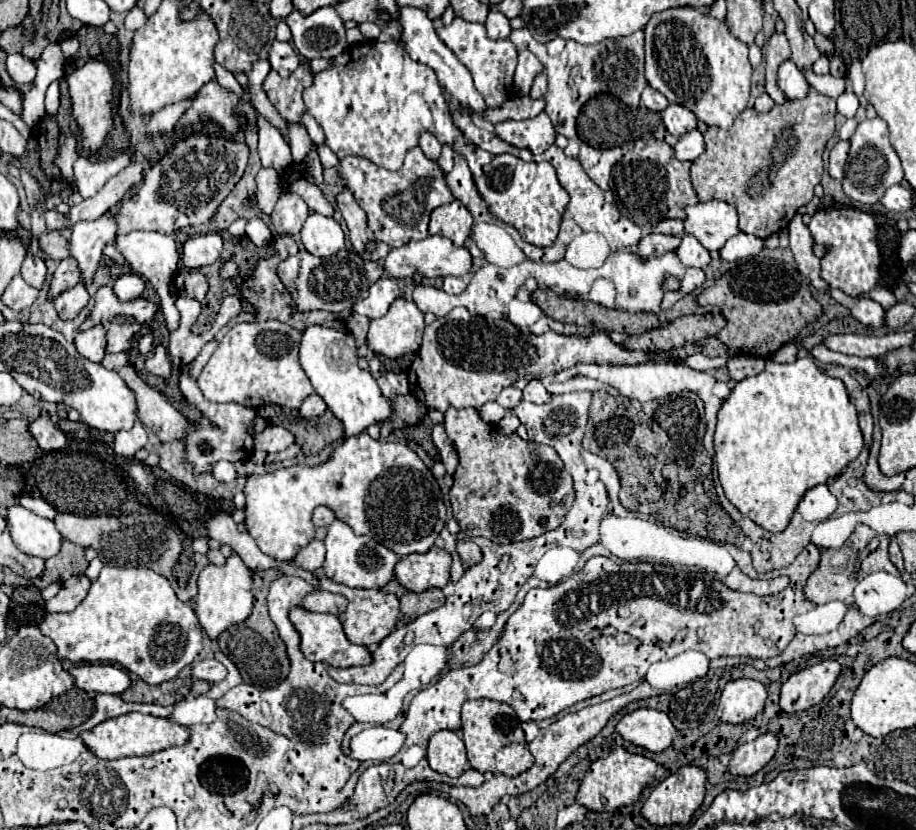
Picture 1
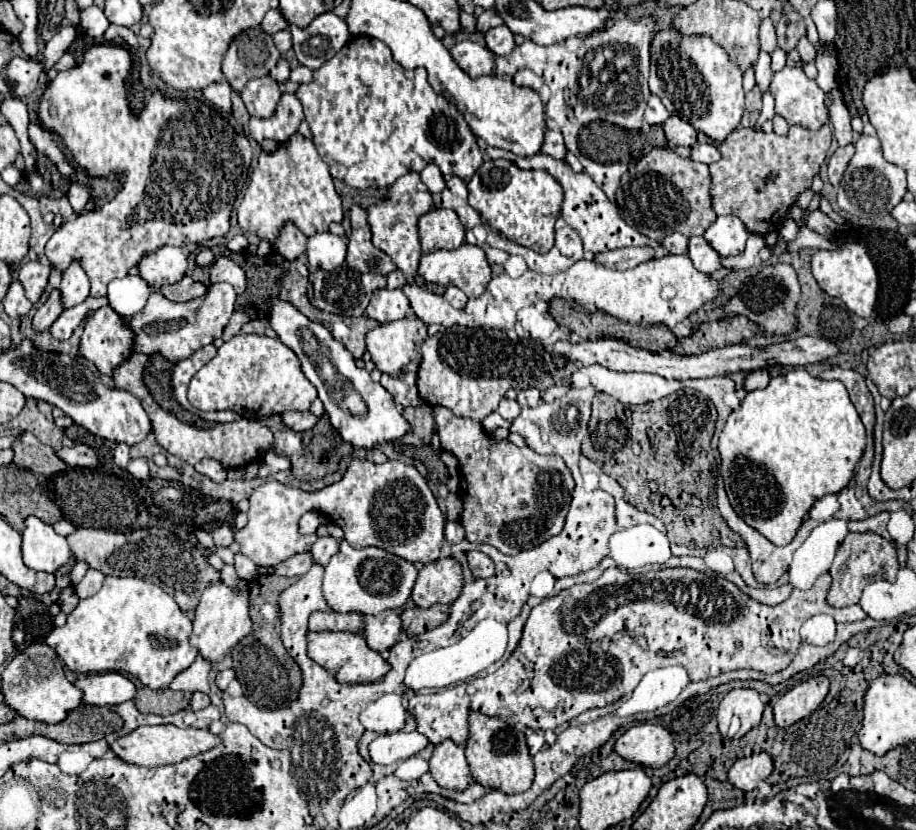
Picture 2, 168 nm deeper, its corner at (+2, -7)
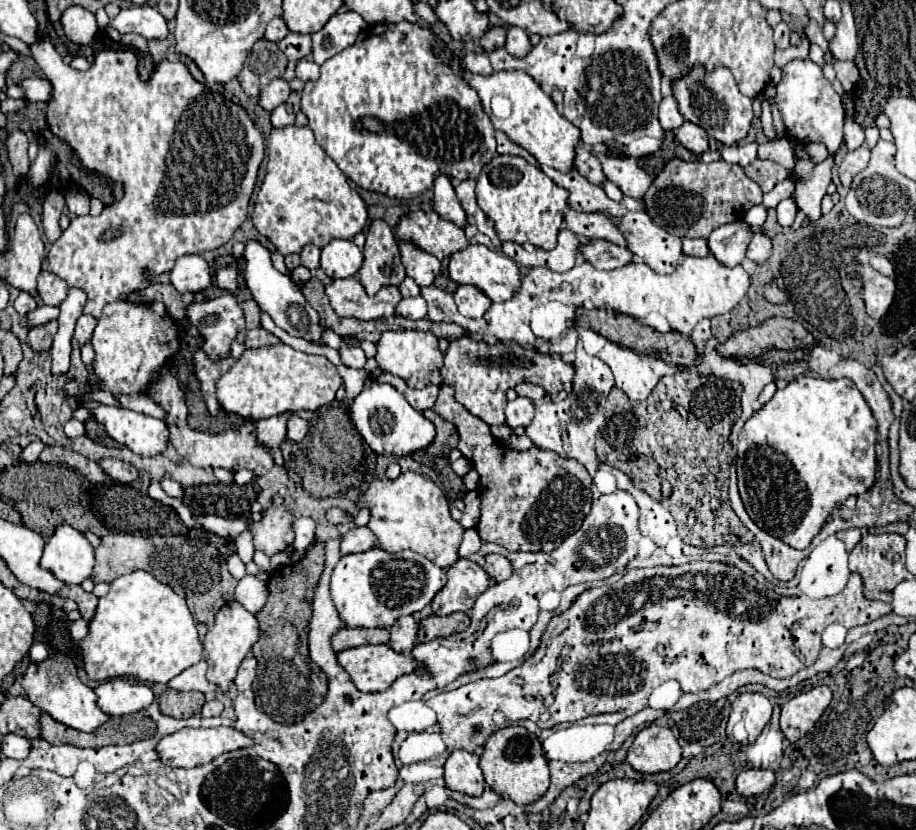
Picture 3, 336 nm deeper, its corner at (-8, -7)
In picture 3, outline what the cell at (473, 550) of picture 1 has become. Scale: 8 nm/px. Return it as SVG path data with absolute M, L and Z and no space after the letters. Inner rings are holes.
M487 555L483 569L489 573L489 577L493 581L505 581L505 579L509 579L513 575L511 561L505 559L503 555Z

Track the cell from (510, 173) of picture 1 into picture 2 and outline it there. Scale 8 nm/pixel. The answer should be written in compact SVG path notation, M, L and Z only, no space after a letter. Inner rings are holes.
M507 159L485 161L469 187L469 205L489 223L489 227L509 241L529 247L537 253L547 253L555 243L555 221L561 213L563 189L547 171L523 171Z

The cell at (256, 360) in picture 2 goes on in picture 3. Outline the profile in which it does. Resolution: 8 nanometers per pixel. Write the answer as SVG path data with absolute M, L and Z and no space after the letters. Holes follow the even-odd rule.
M277 343L267 349L247 349L229 373L217 381L217 399L225 411L247 421L259 421L283 413L317 411L335 399L341 383L343 379L327 357L309 355Z

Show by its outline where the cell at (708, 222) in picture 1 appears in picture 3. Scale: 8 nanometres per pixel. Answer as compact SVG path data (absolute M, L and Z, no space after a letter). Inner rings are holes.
M763 233L753 235L749 247L747 247L747 259L753 263L763 263L771 255L771 239Z

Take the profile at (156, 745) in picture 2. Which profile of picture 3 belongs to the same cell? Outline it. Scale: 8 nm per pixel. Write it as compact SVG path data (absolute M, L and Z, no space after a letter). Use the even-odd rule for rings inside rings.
M215 727L215 729L181 729L173 735L167 735L159 741L157 745L157 753L161 757L161 761L169 767L197 767L197 765L205 765L211 763L211 759L219 757L221 753L229 753L241 747L251 747L253 739L247 737L245 733L237 731L235 727Z

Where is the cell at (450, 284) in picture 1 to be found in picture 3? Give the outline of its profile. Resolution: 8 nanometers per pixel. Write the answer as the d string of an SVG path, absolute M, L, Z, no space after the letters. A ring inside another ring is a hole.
M471 285L457 287L455 303L459 307L459 313L465 317L471 317L471 319L481 319L491 307L491 299L487 299L487 295L483 295L483 291L479 291L477 287L471 287Z

